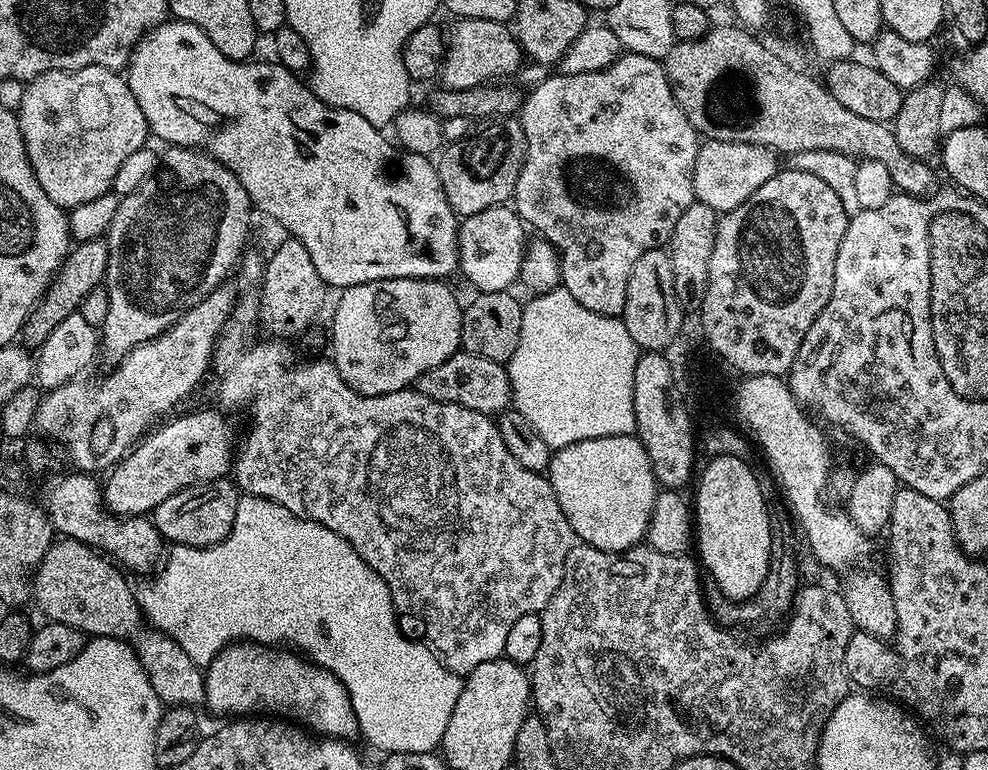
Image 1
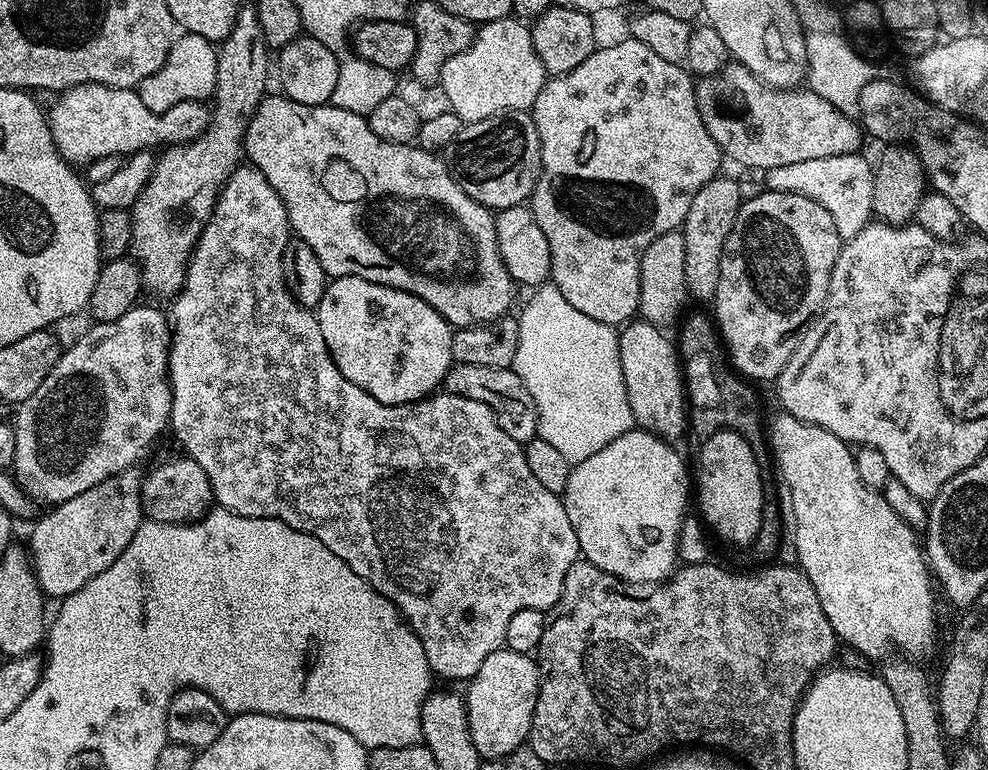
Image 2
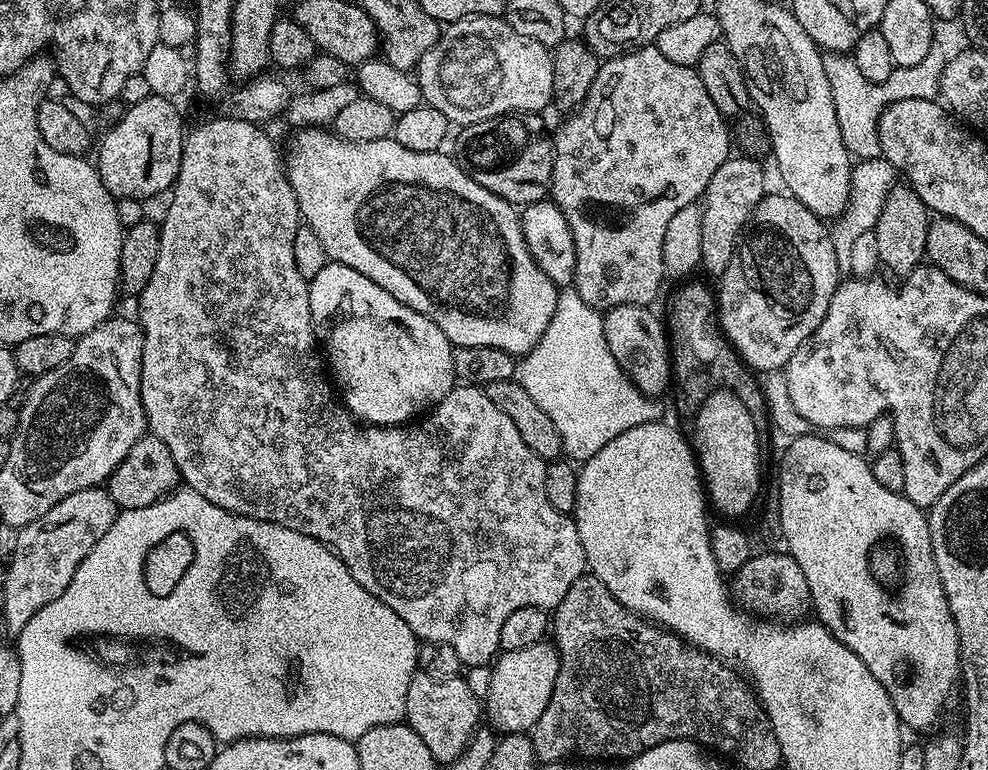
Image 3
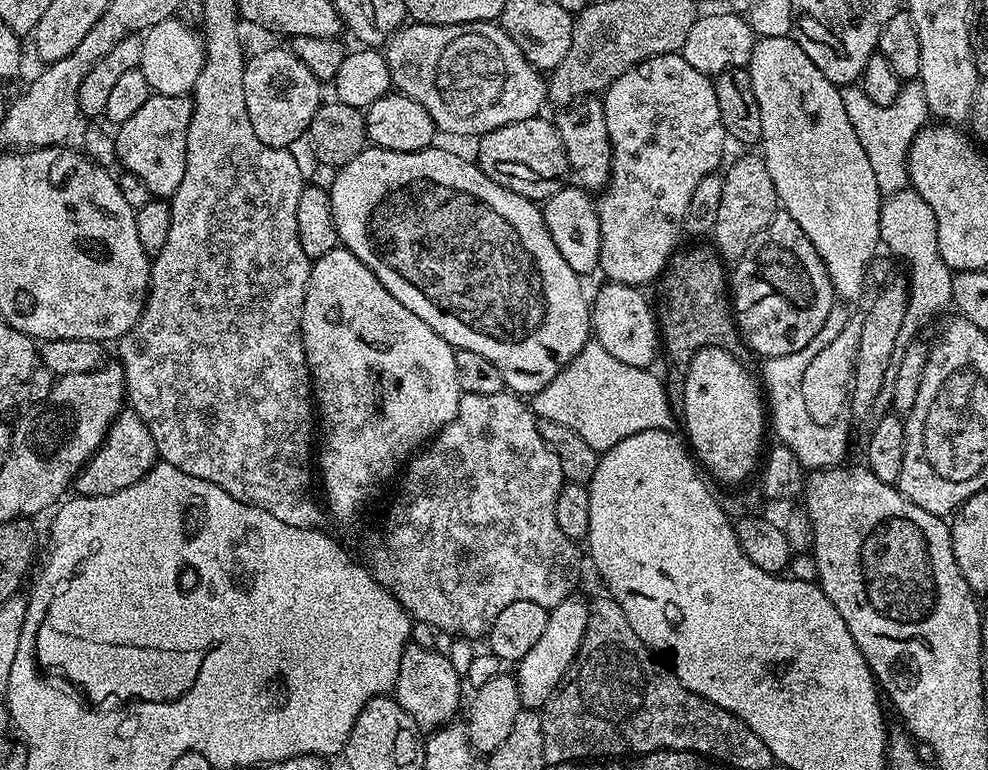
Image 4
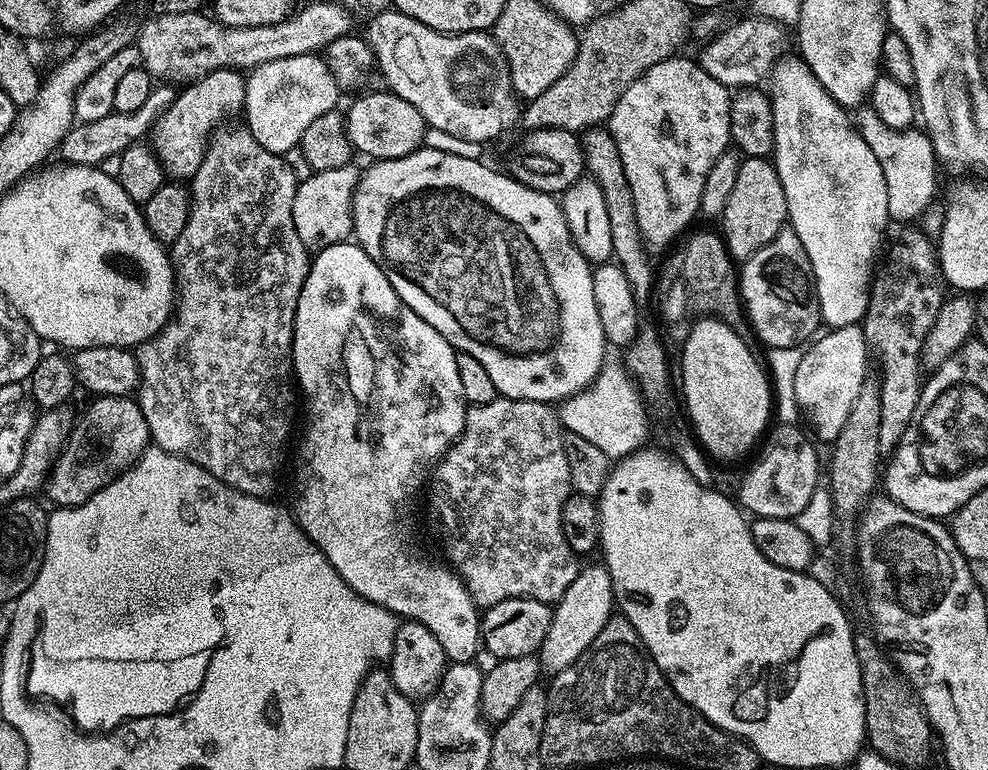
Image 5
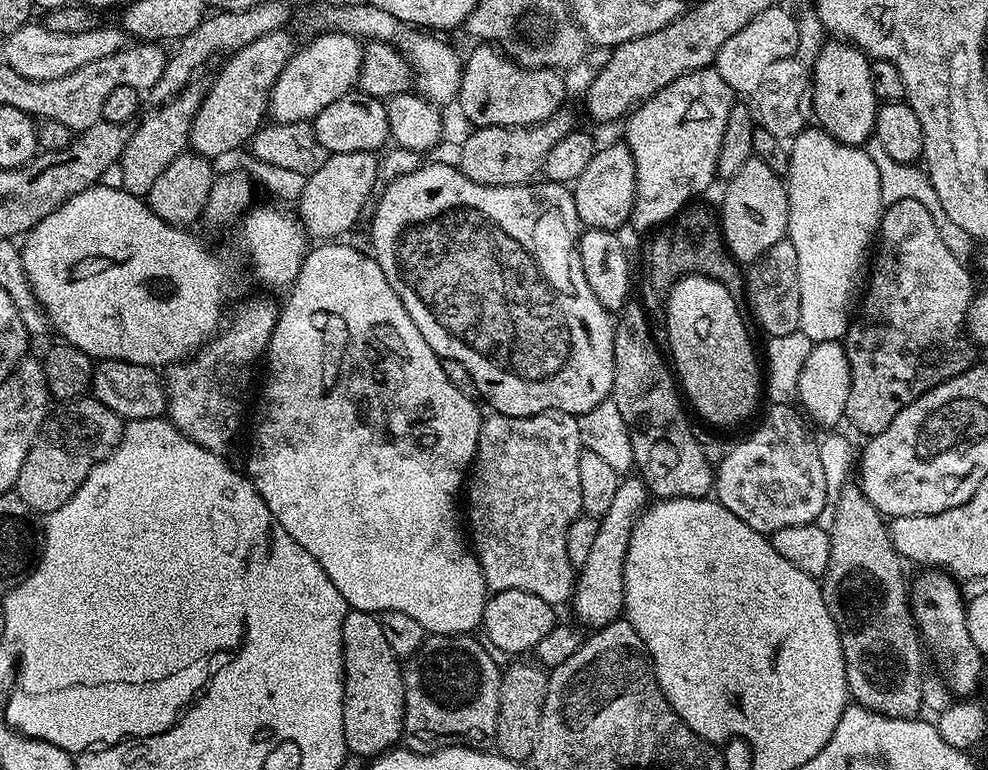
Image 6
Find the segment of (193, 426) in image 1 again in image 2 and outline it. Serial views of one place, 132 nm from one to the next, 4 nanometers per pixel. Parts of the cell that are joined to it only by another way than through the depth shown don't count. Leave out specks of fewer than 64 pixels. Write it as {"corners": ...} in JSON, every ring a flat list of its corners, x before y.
{"corners":[[136,470,119,472,116,476,106,478,106,482,98,482,98,486,90,486,90,490,82,490,82,494,49,507,48,513,35,521,37,524,32,528,32,537,26,543,26,548,32,561,32,573,36,575,38,586,44,591,45,597,63,598,82,590,82,586,86,586,90,578,102,574,102,570,109,568,118,554,122,554,122,550,130,546,130,538,134,538,145,519,144,512,140,509,141,479,141,473,136,473]]}

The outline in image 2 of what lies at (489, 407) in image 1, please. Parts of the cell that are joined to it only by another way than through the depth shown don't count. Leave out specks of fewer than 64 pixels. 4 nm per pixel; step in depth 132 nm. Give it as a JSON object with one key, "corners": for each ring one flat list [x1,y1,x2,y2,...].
{"corners":[[453,363,444,375,442,388,449,396,474,398,474,402,490,406,494,418,498,418,498,426,502,426,502,430,506,430,506,434,510,434,510,438,521,446,537,439,538,410,534,406,534,398,530,398,530,390,526,390,526,382,518,378,515,368]]}

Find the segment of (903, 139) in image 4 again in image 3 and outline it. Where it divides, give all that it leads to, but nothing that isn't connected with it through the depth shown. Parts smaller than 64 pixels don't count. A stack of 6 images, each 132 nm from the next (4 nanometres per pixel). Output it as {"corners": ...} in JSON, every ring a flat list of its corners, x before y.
{"corners":[[936,20,933,23,930,52,915,66,894,66,890,78,881,84,870,82,863,77,851,55,827,53,823,60,826,80,830,83,831,96,834,98,834,110,838,117,838,126,842,140,849,155,859,161,880,156,881,142,878,138,880,116,894,101,907,98,933,100,939,95,942,70,950,59,969,51,971,44,966,37,963,22,955,20]]}

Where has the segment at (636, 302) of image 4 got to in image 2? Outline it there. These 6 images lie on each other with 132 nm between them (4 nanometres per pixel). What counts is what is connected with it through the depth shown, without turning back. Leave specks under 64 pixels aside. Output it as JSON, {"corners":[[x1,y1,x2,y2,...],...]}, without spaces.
{"corners":[[636,318,619,329,618,350,633,421,643,431,652,432,662,440,676,442,689,427,688,406,680,353,673,337,671,340,668,334,665,329]]}

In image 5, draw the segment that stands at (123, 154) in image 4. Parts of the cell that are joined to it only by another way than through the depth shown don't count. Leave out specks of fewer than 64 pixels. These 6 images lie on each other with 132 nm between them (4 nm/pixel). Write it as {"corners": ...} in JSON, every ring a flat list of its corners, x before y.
{"corners":[[219,68,204,76,197,76,179,89,172,105,158,117,154,125,154,150,169,177,180,182,191,181,198,166,202,166,202,158,214,133,221,127,219,124,230,119,235,112,237,115,238,106,243,105,246,98,245,81,243,71]]}

